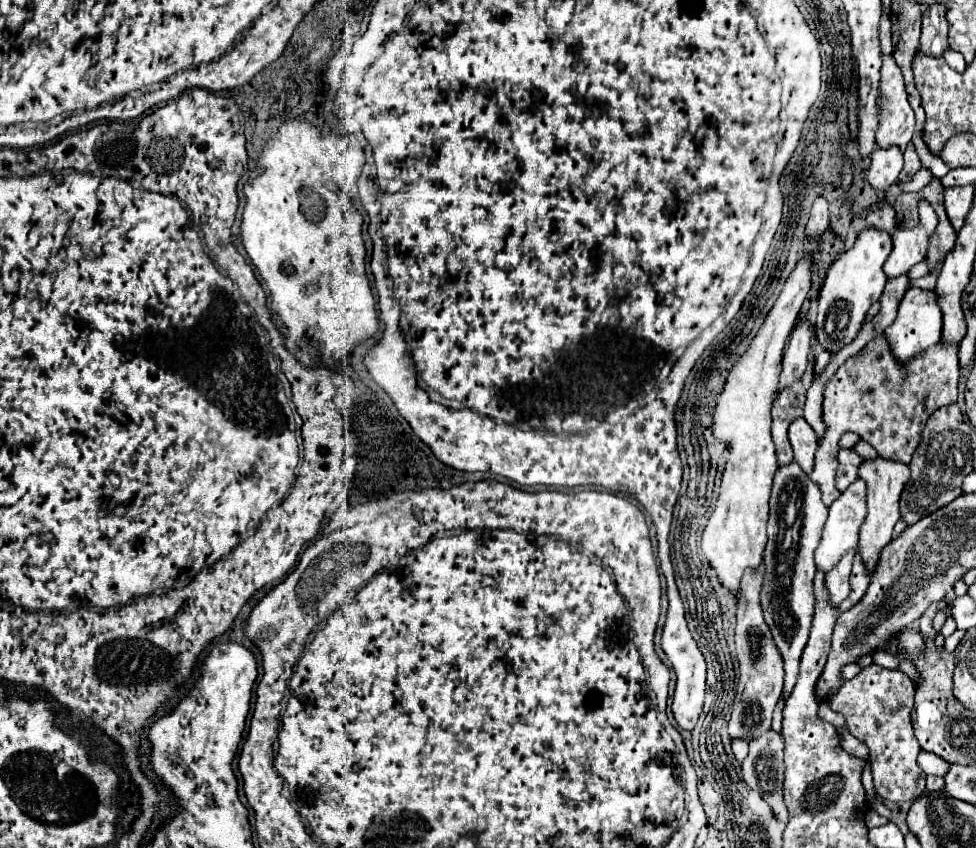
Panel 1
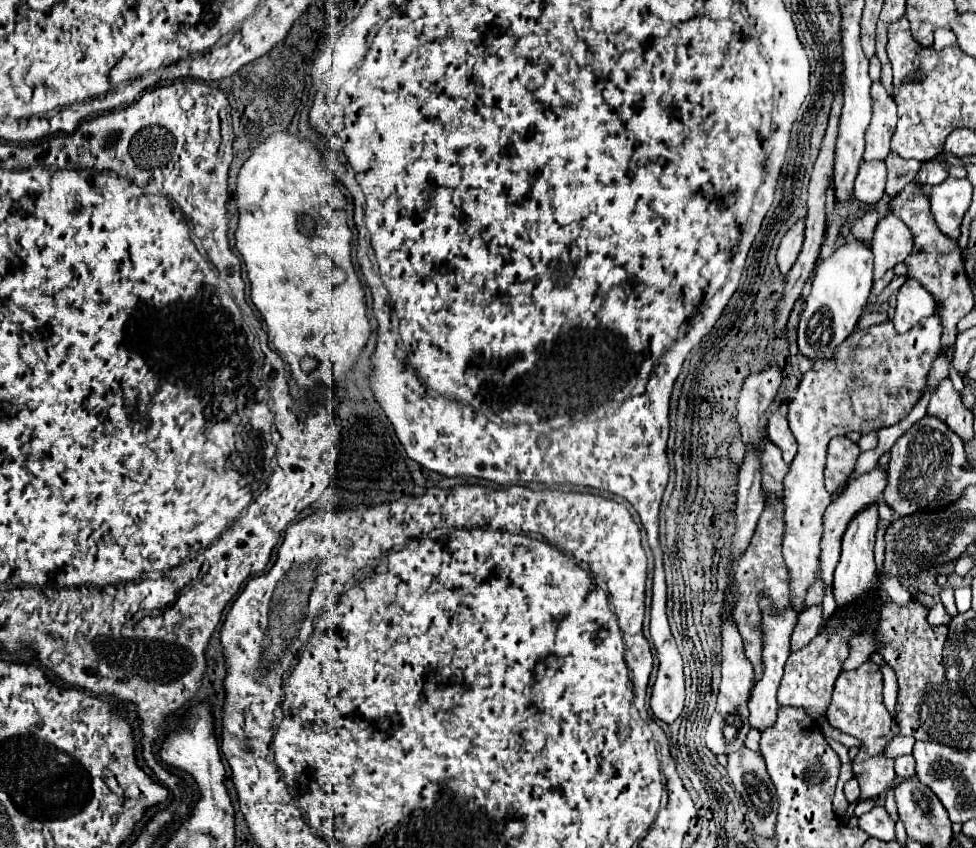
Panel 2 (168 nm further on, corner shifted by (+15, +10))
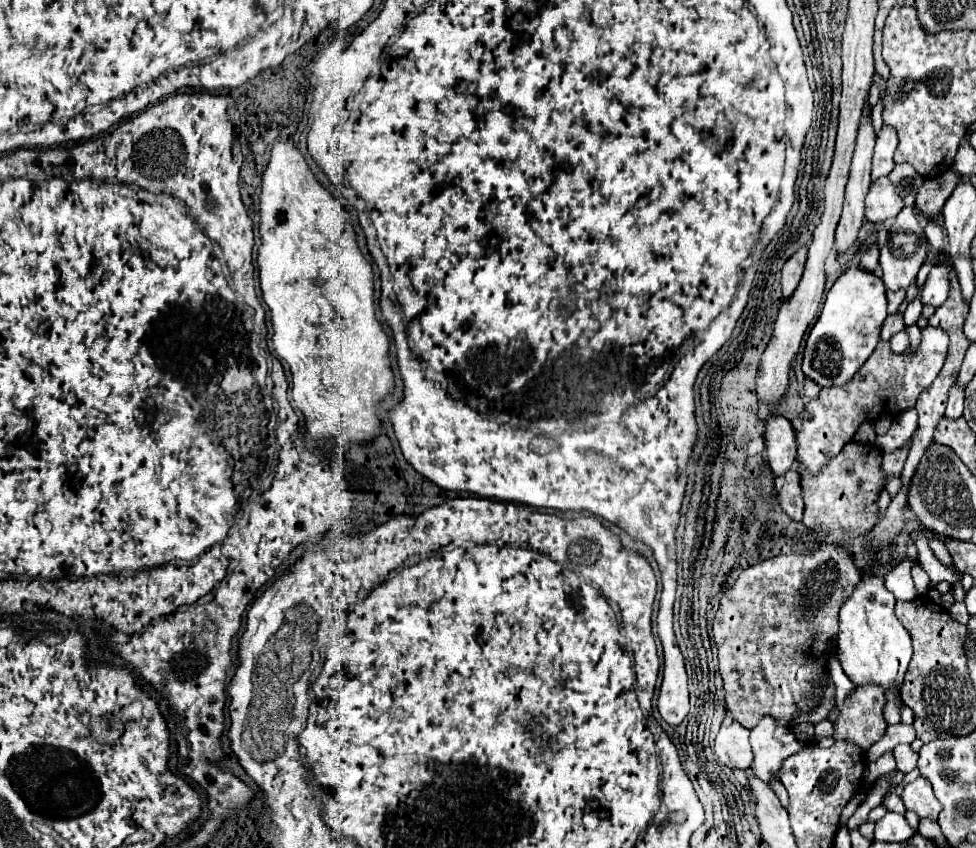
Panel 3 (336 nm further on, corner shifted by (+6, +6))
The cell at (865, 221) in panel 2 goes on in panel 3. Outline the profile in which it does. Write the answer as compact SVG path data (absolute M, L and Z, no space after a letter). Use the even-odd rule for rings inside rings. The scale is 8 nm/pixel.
M870 246L862 256L862 268L868 272L878 270L878 246Z

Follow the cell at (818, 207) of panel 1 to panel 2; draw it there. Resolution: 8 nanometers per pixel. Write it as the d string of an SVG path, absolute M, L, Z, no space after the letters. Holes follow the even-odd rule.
M799 220L787 230L787 234L783 236L779 250L777 250L777 264L783 274L787 274L791 270L791 266L795 264L795 260L801 252L803 240L805 240L805 222Z

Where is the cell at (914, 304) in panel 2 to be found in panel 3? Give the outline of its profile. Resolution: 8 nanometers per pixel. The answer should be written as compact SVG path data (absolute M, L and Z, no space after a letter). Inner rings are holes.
M938 262L930 274L928 280L922 288L922 302L924 304L932 304L932 306L940 306L950 292L950 264L946 262Z

